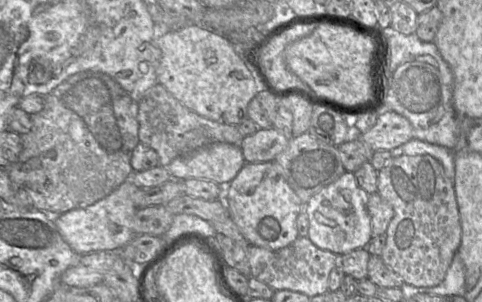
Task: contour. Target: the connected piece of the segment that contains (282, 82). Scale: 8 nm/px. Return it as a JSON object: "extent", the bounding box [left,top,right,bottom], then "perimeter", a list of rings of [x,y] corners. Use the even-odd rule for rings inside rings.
{"extent":[250,24,315,96],"perimeter":[[[297,24],[281,34],[269,36],[253,48],[250,60],[272,90],[295,89],[315,96],[312,89],[291,72],[285,62],[285,51],[288,46],[311,34],[315,28],[315,24]]]}

